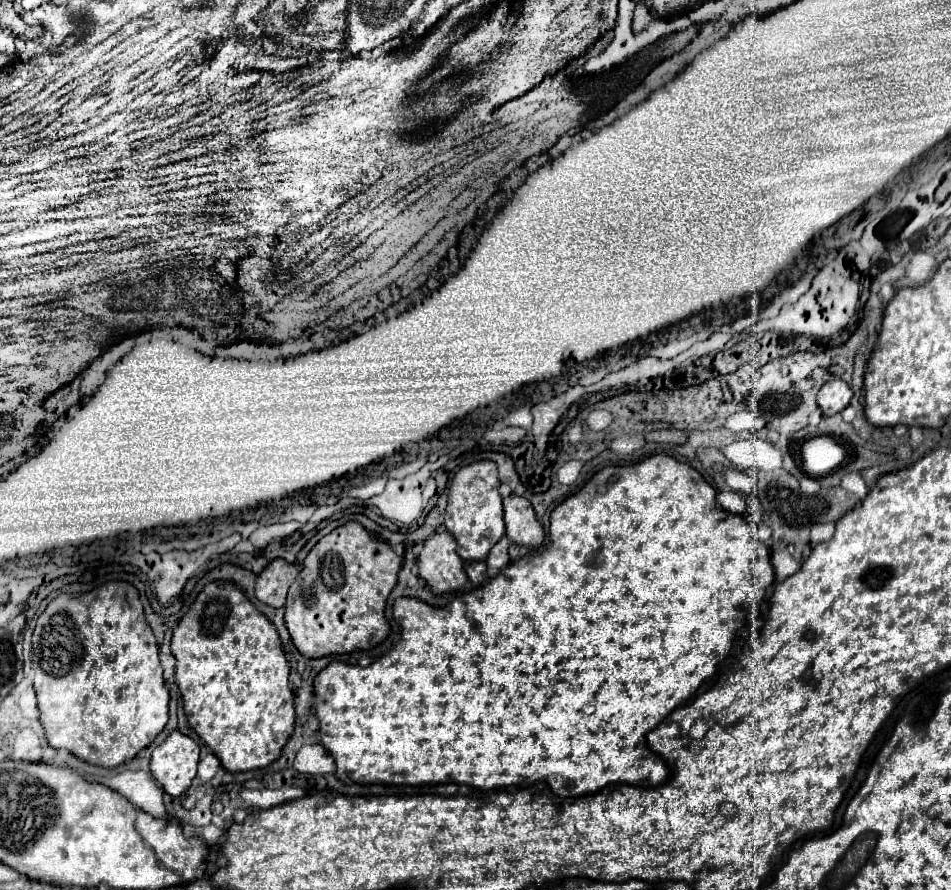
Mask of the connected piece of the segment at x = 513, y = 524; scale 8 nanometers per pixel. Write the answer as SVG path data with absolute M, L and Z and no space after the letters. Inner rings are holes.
M511 494L503 498L503 510L505 510L505 526L507 526L507 538L515 544L523 546L541 546L545 532L535 518L535 510L531 502L523 496Z

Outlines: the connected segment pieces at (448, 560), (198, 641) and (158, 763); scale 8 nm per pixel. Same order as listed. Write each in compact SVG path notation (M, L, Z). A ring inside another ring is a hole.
M447 530L431 534L419 552L419 576L431 586L435 594L455 592L467 582L465 566L455 552L457 542Z
M211 582L201 590L189 612L173 630L171 652L177 658L175 682L183 696L187 720L197 736L217 754L225 770L245 772L265 768L279 758L295 724L293 690L287 680L289 662L275 626L249 602L237 584Z
M173 730L163 744L153 750L151 776L173 798L191 786L199 764L199 746L193 738Z

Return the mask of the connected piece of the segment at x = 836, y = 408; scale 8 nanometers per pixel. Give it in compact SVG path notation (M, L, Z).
M829 380L817 392L817 406L823 410L823 416L839 414L851 400L853 390L843 380Z

